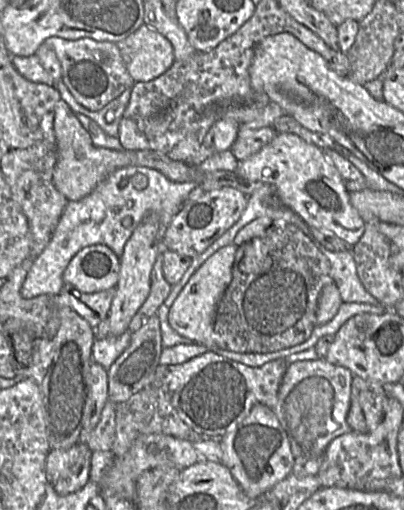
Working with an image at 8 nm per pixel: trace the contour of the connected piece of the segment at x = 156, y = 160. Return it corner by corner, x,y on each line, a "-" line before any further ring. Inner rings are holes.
63,100
58,101
55,105
53,129
57,143
57,161
53,171
53,183
68,201
77,201
84,198
111,173
125,166
147,166
158,170
172,181
195,182
205,192
223,187
232,187
249,196
260,185
265,185
265,183
246,180
237,171
204,171
200,167
192,166
183,161
172,160
156,151
118,151
97,147
76,114
78,113
75,113

